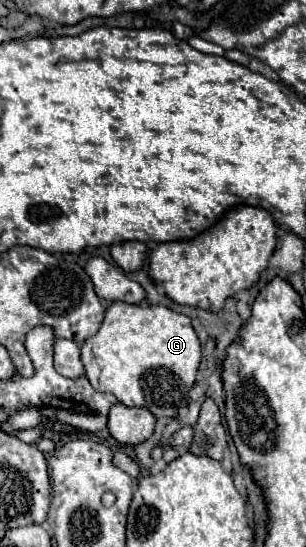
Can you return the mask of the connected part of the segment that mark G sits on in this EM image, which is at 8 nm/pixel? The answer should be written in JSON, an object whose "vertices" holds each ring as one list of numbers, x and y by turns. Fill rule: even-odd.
{"vertices":[[113,302,99,332,81,344,81,362,95,390,113,394,125,406,143,406,157,418,177,418,195,384,201,346,187,316,167,306]]}

